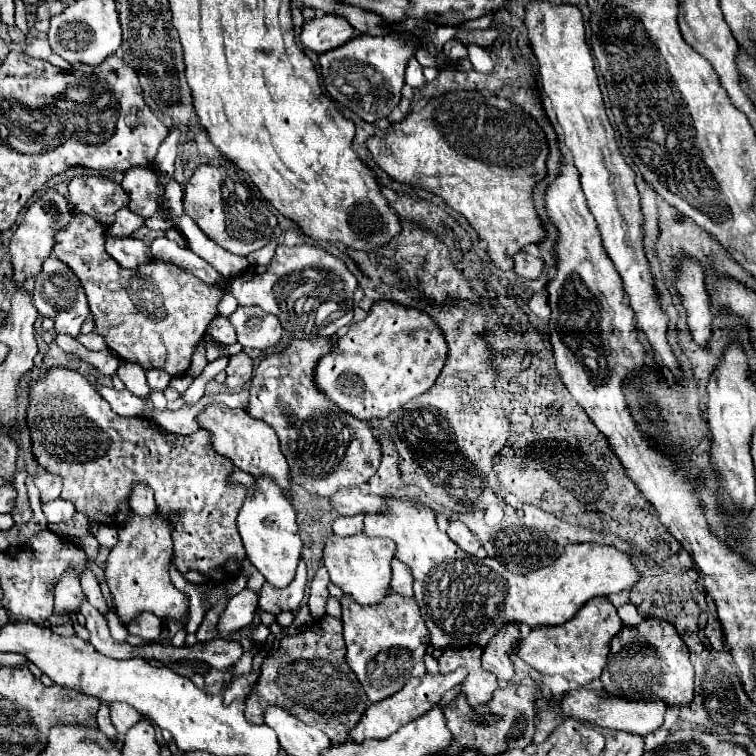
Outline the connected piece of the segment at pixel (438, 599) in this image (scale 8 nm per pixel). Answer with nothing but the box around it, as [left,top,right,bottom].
[364,498,638,650]

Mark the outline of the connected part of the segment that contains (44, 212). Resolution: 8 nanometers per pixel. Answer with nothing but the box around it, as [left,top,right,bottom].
[10,190,72,286]

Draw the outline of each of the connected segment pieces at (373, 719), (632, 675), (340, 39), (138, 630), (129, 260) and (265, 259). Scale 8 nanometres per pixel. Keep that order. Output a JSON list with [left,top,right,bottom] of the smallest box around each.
[[350,668,466,744],[600,618,694,706],[300,14,356,54],[128,614,162,640],[106,236,152,270],[246,242,276,264]]

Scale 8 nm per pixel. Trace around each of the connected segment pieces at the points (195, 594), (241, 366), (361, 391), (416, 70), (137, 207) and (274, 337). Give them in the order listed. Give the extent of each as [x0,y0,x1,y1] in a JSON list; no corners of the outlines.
[[170,566,208,634],[226,352,254,390],[314,300,446,420],[406,56,426,88],[122,168,164,218],[230,306,282,350]]

